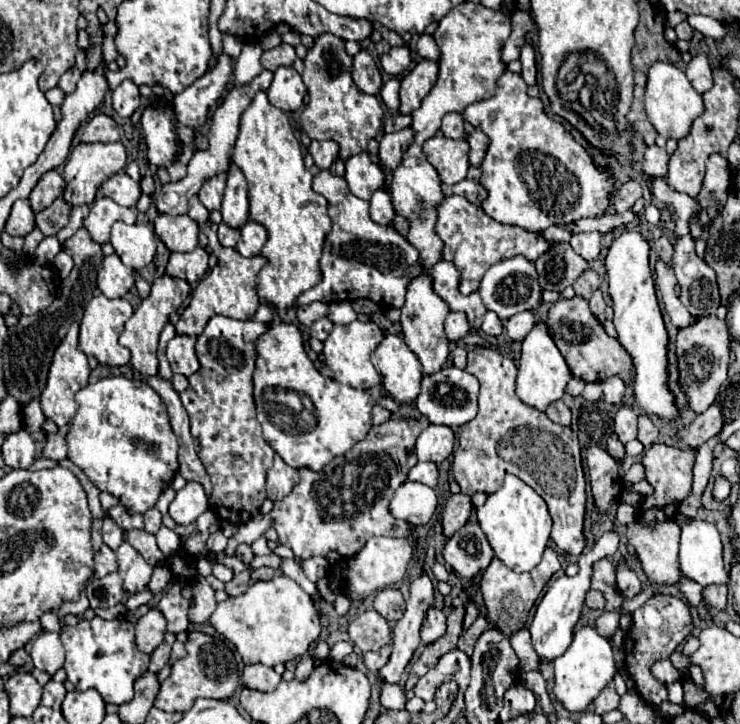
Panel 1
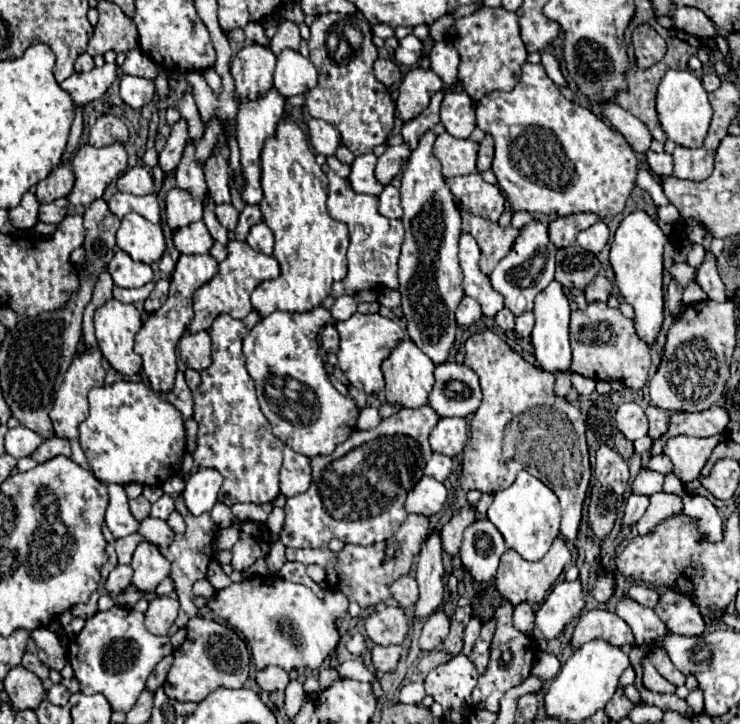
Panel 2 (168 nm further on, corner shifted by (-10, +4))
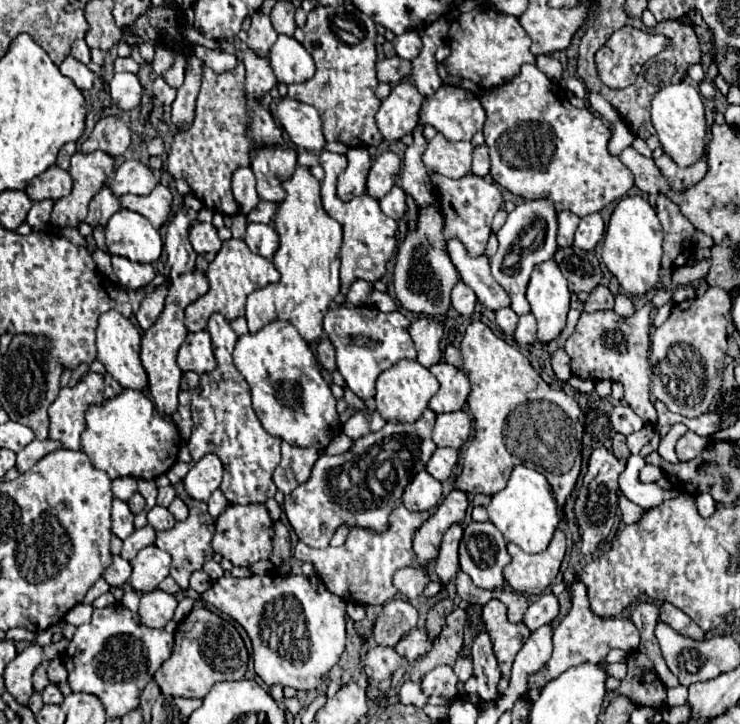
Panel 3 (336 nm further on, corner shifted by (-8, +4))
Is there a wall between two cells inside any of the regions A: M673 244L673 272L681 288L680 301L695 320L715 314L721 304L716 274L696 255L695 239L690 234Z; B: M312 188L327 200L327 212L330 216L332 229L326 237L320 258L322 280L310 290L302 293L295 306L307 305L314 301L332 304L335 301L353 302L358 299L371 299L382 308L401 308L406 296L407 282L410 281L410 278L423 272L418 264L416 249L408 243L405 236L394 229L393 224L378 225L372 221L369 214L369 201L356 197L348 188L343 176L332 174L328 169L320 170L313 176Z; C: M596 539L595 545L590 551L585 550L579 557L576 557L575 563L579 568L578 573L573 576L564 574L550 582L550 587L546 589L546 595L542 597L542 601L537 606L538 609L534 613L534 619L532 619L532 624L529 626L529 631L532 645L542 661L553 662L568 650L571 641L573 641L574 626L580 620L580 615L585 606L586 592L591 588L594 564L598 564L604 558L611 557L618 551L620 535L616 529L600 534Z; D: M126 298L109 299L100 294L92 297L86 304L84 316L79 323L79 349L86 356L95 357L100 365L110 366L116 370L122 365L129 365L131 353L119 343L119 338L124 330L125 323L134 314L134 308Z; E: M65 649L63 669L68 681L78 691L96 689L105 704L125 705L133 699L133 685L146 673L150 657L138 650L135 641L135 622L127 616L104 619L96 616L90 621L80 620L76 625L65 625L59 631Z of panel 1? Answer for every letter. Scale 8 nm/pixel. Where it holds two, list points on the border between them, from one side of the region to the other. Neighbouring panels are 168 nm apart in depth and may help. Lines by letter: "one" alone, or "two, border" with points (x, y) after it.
A: one
B: one
C: one
D: one
E: one

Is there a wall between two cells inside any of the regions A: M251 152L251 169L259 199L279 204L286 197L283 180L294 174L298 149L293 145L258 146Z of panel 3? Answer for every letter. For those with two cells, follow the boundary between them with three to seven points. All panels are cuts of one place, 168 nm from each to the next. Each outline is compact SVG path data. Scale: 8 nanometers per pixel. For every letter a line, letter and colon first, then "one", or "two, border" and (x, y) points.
A: one

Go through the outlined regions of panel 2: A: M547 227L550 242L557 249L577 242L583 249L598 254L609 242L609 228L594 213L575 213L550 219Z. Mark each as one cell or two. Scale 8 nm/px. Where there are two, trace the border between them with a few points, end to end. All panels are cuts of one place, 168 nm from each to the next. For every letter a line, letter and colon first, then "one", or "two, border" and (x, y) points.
A: two, border (601, 220), (585, 228), (576, 237), (577, 241)

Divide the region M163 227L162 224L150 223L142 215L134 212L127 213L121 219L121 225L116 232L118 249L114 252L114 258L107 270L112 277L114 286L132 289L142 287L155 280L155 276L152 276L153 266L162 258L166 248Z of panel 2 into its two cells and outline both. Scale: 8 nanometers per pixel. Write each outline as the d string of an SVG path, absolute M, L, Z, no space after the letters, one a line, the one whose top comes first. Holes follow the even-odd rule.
M127 213L116 232L116 245L132 260L154 266L165 253L163 227L150 223L138 213Z
M118 248L114 252L114 258L112 258L107 271L112 277L114 286L132 289L154 281L153 269L152 265L132 260L128 253Z

